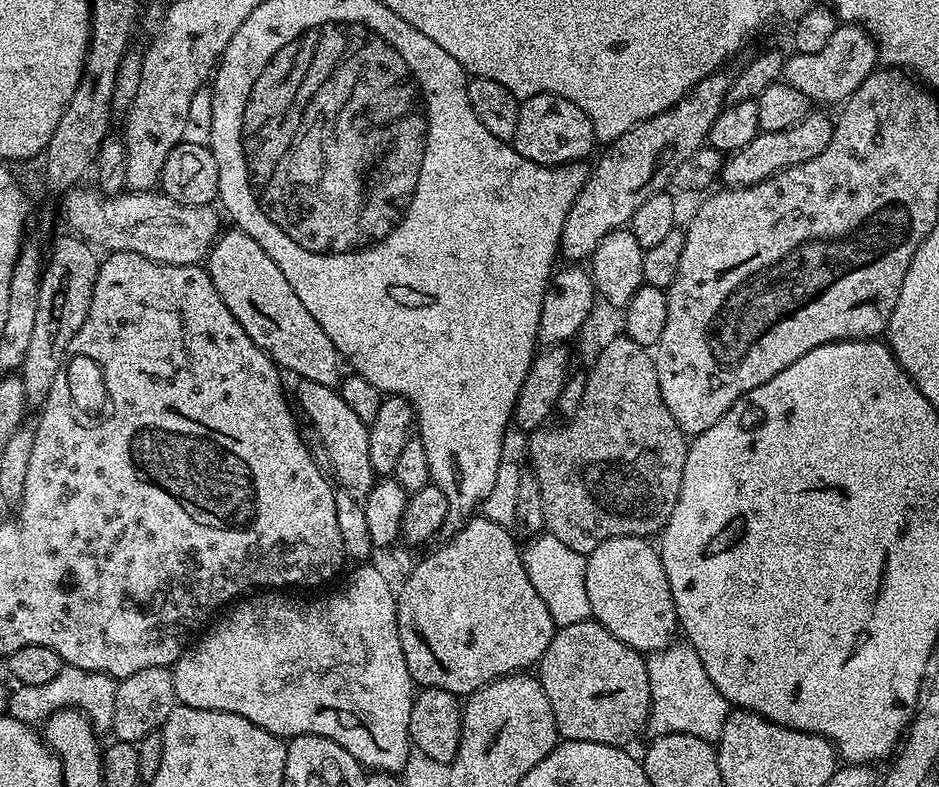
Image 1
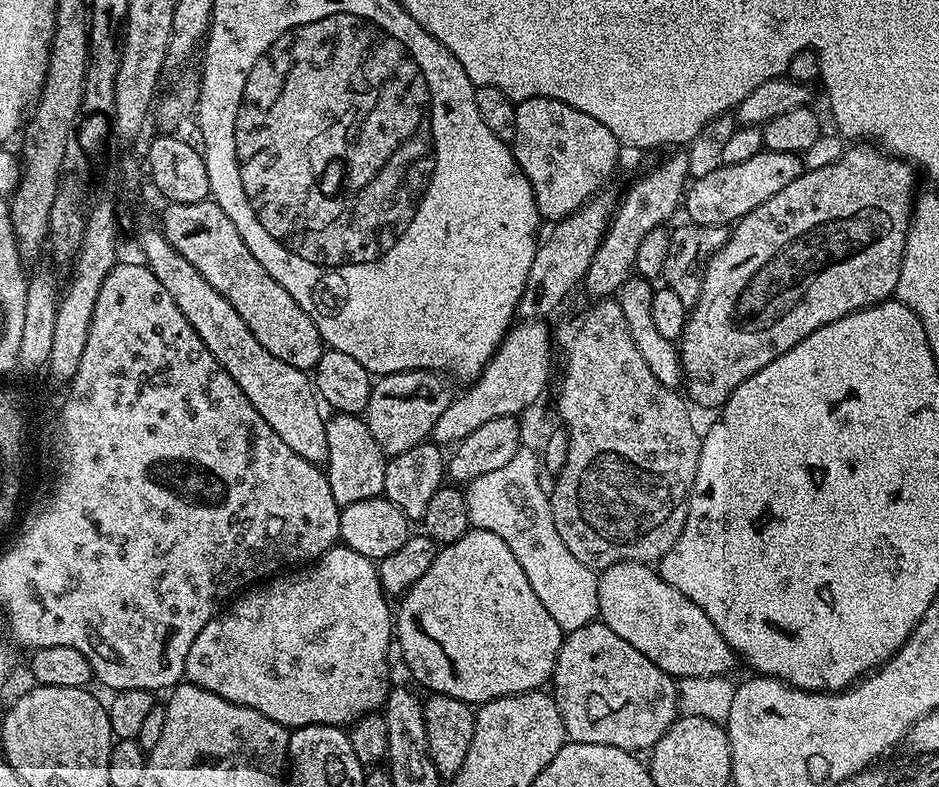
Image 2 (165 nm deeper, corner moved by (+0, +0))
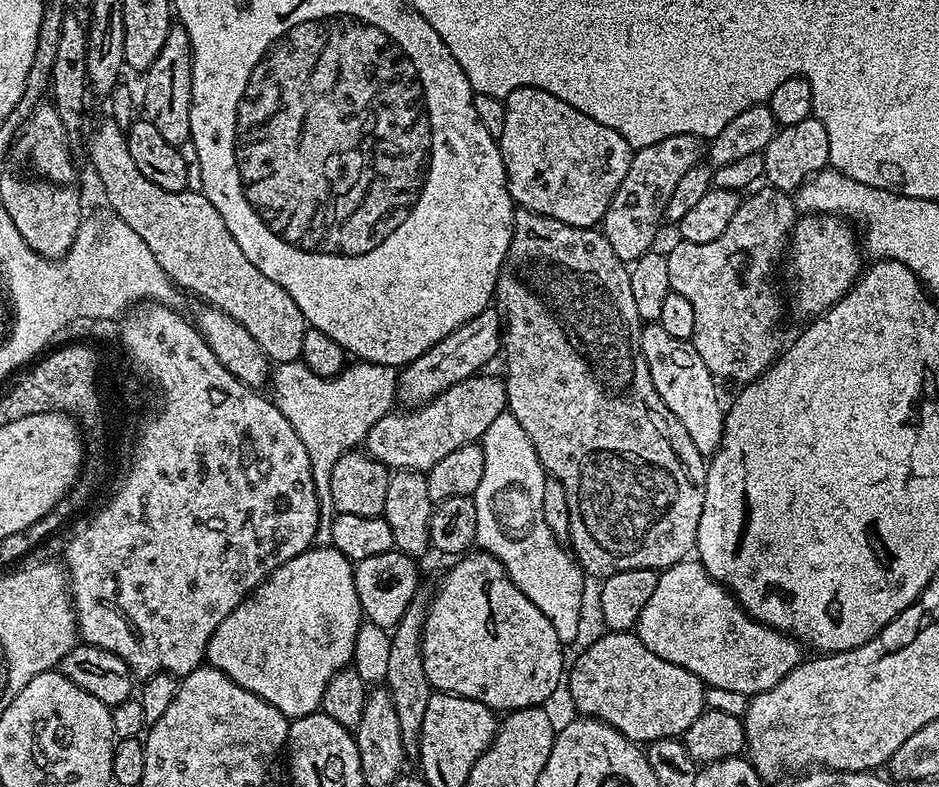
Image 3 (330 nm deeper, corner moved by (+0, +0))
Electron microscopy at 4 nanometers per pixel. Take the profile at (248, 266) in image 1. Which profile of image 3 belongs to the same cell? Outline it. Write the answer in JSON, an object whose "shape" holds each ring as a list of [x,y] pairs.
{"shape":[[[104,118],[90,132],[86,140],[87,152],[104,187],[104,196],[112,207],[109,209],[150,246],[150,254],[158,258],[158,266],[162,266],[177,289],[184,291],[185,288],[201,296],[205,305],[212,305],[234,318],[258,342],[270,361],[285,364],[300,360],[306,327],[302,310],[298,310],[294,298],[290,298],[278,282],[270,282],[270,278],[242,254],[242,246],[234,242],[234,234],[230,234],[226,222],[222,222],[222,214],[214,210],[203,191],[171,192],[154,186],[154,182],[138,170],[134,158],[130,158],[126,132],[111,118]]]}

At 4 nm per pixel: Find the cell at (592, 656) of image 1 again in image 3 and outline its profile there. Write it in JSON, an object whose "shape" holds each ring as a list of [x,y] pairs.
{"shape":[[[635,631],[610,632],[598,638],[593,645],[583,649],[576,661],[571,661],[566,672],[566,688],[572,695],[572,704],[577,708],[579,715],[584,718],[600,720],[618,730],[626,739],[635,744],[647,746],[653,740],[662,738],[683,737],[684,731],[701,714],[706,711],[704,703],[705,684],[690,670],[682,670],[682,666],[674,666],[674,662],[666,662],[654,654],[654,650],[646,650],[646,646],[637,638]]]}

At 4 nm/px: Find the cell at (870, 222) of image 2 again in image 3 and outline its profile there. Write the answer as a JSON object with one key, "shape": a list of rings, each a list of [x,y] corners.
{"shape":[[[807,214],[801,215],[797,219],[796,226],[792,230],[792,239],[788,241],[786,249],[786,261],[788,260],[788,296],[786,292],[786,304],[793,308],[800,316],[808,316],[807,318],[815,318],[822,312],[828,311],[828,309],[834,307],[836,303],[843,298],[848,291],[850,291],[856,284],[856,281],[860,279],[862,275],[862,263],[860,264],[860,256],[862,257],[862,248],[858,243],[858,232],[855,227],[849,221],[845,220],[842,216],[809,216]]]}

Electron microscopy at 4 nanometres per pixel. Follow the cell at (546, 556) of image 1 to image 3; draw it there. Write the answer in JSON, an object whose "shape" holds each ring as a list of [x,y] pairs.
{"shape":[[[505,410],[501,416],[494,418],[494,422],[490,422],[490,430],[486,430],[478,443],[484,451],[484,469],[482,481],[478,482],[478,490],[472,496],[478,519],[475,545],[498,557],[511,581],[550,619],[559,640],[566,646],[571,645],[578,634],[580,603],[586,576],[561,541],[550,533],[550,526],[543,517],[543,495],[548,475],[534,450],[534,442],[530,442],[530,438],[526,438],[526,430],[518,426],[518,418]]]}

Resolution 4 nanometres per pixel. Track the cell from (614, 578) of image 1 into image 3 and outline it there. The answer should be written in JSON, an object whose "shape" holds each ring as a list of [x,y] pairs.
{"shape":[[[696,558],[681,560],[657,575],[650,602],[642,606],[634,621],[634,631],[646,650],[654,650],[658,658],[674,662],[674,666],[682,666],[682,670],[690,670],[690,674],[698,677],[708,688],[738,690],[738,694],[749,698],[770,690],[770,686],[778,686],[778,682],[782,682],[782,678],[786,678],[786,674],[790,674],[790,670],[794,670],[802,659],[799,640],[789,636],[787,632],[780,632],[753,620],[727,588],[717,580],[710,579],[708,571]]]}

